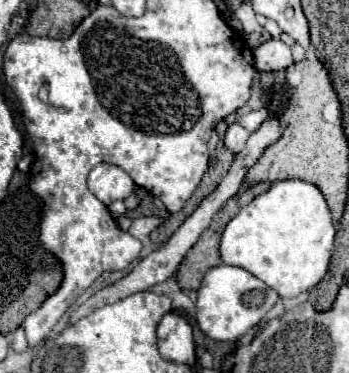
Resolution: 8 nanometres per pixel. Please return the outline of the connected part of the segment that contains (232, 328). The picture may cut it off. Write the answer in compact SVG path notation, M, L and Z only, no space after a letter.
M219 264L205 274L201 288L197 290L197 324L213 340L237 342L251 326L255 326L265 316L265 312L275 306L277 298L279 294L273 288L269 288L247 270L239 266Z

